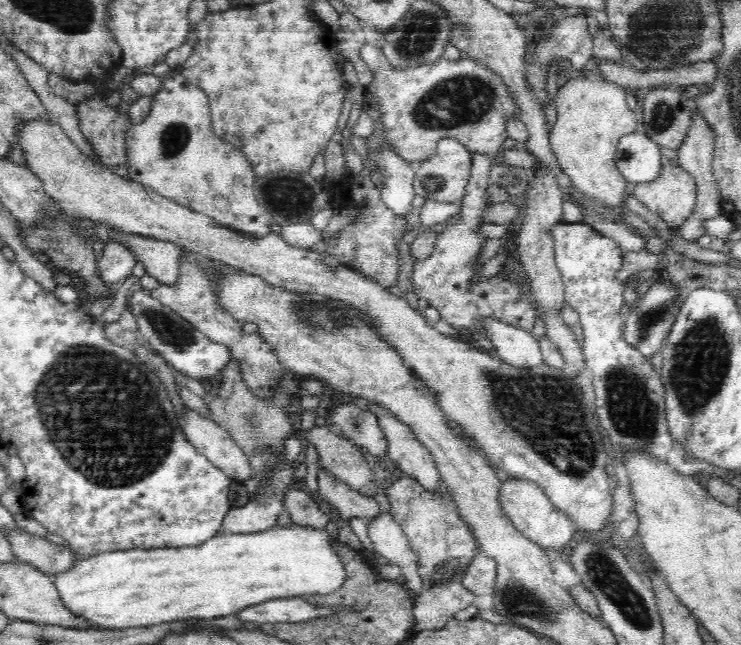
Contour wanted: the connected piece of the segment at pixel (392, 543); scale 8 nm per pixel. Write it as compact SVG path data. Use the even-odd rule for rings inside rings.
M380 513L378 517L372 519L368 523L367 533L375 552L402 569L405 578L402 585L407 596L409 598L420 596L423 590L417 569L417 554L412 552L407 536L391 513Z

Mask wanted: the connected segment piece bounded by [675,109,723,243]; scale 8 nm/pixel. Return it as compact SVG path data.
M693 110L692 124L688 128L688 134L678 148L678 162L688 174L692 175L696 183L696 208L695 213L682 226L675 230L676 236L686 242L697 243L698 238L707 234L706 222L712 218L721 216L721 202L719 183L716 182L715 175L712 172L712 161L714 156L715 131L701 117L697 110Z

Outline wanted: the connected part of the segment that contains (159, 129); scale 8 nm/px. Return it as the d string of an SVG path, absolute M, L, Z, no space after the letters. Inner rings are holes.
M171 70L161 77L162 86L153 94L149 115L144 122L132 125L127 130L126 178L150 187L154 193L171 199L188 209L205 214L222 227L243 235L264 238L274 230L273 219L256 199L254 191L255 171L251 169L247 155L239 147L224 142L212 130L212 113L209 110L209 98L204 90L190 84L178 70Z

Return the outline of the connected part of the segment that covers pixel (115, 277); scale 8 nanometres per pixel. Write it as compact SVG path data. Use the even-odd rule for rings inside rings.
M109 238L103 251L100 258L100 278L103 278L104 282L115 284L132 274L138 261L134 259L134 255L130 253L127 246Z

